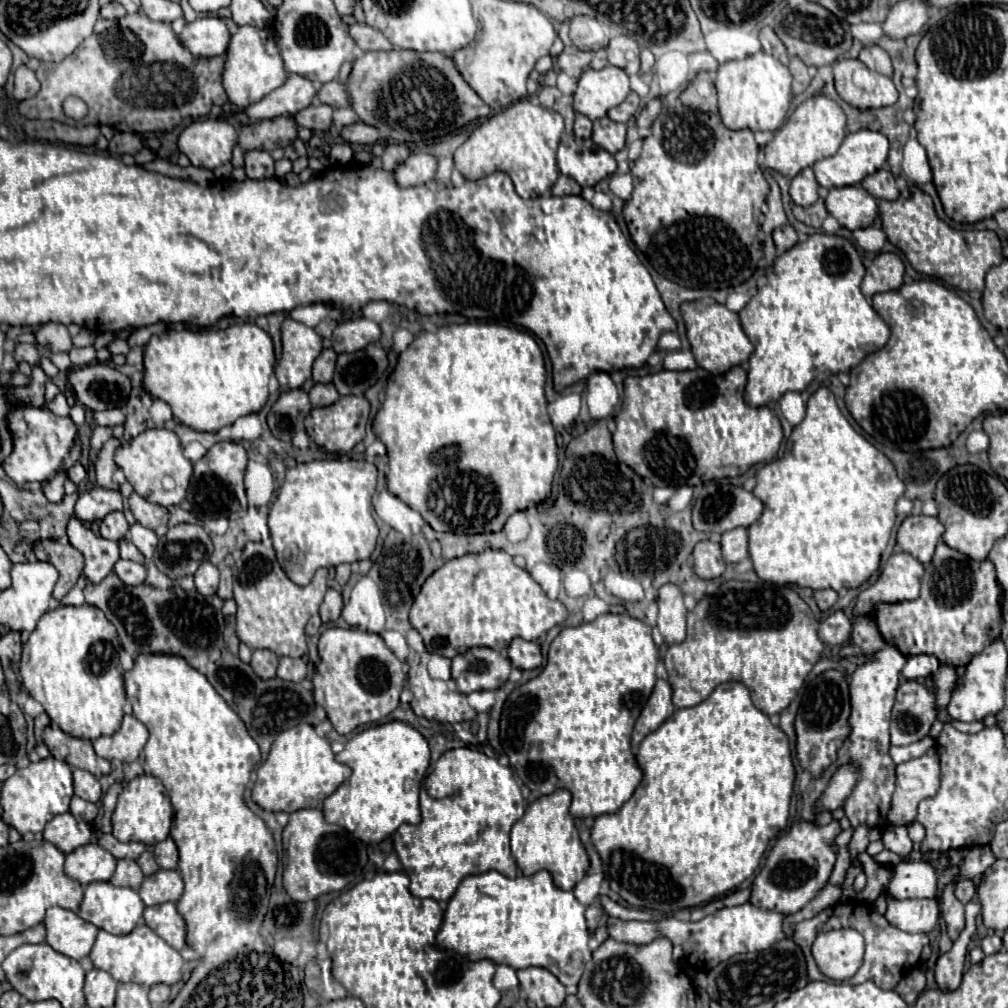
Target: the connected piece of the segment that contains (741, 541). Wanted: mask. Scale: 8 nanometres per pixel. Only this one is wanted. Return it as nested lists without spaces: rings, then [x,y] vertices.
[[[734,528],[730,532],[724,532],[720,544],[722,544],[724,562],[736,564],[748,558],[748,530],[746,528]]]

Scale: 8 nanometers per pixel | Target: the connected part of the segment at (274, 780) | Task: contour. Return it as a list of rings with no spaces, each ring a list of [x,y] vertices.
[[[298,724],[280,732],[274,740],[270,756],[256,770],[258,778],[252,790],[252,800],[270,812],[296,812],[302,808],[320,808],[322,802],[350,776],[350,768],[336,760],[326,738],[318,736],[314,726]]]

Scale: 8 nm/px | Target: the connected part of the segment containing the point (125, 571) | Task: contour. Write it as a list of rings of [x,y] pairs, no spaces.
[[[118,560],[114,572],[120,576],[120,580],[124,580],[124,584],[128,586],[138,586],[146,580],[146,566],[132,562],[132,560]]]

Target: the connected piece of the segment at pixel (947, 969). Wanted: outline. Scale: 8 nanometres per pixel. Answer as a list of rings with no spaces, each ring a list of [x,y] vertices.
[[[976,900],[966,904],[966,926],[960,932],[958,940],[954,942],[952,950],[944,956],[938,958],[936,962],[936,984],[944,992],[952,992],[960,986],[962,982],[962,970],[964,970],[964,960],[966,960],[966,946],[970,942],[970,936],[976,932],[974,918],[980,912],[980,904]]]

